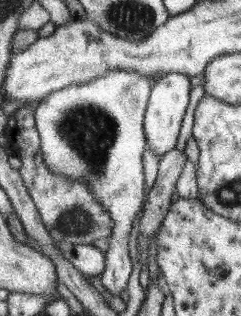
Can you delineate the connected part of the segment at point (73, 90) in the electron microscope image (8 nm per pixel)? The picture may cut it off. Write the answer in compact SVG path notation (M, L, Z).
M115 68L83 84L53 91L33 107L47 167L55 175L83 181L95 195L95 201L111 215L113 228L100 280L106 290L120 297L122 291L127 291L133 265L127 247L129 233L145 199L143 115L149 105L152 85L153 80L135 70Z

